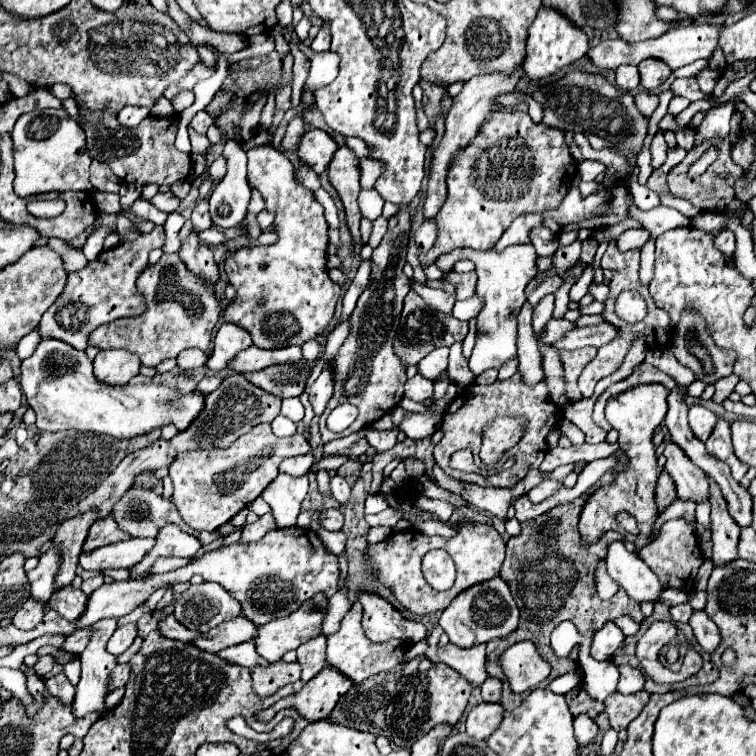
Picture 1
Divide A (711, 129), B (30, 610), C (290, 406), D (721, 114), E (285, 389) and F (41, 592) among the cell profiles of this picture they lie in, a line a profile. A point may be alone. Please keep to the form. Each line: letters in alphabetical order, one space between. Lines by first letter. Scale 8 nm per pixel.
A D
B
C
E
F

